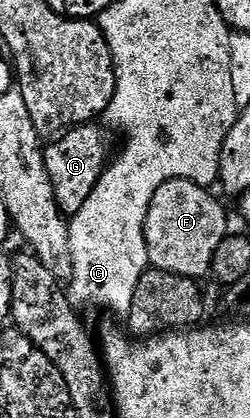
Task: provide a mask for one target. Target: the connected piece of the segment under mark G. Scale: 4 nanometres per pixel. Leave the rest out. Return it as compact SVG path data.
M91 122L65 131L45 145L43 158L48 178L51 179L59 209L65 217L75 216L84 202L88 202L88 194L92 194L96 182L100 182L106 165L112 159L110 139L111 133L101 123Z

